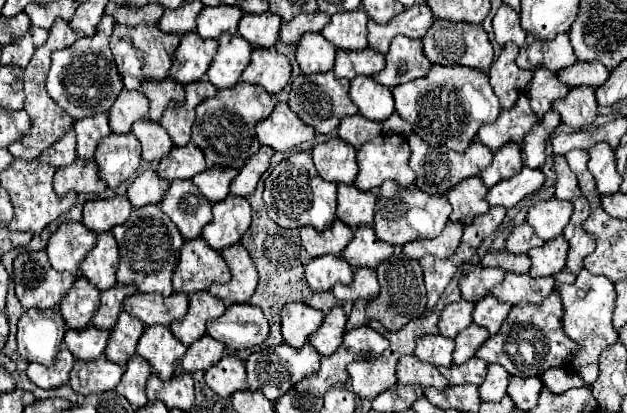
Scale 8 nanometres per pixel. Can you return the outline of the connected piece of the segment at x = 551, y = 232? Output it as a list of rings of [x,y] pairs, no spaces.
[[[545,200],[537,202],[527,212],[527,224],[537,232],[539,238],[551,240],[563,232],[573,214],[573,206],[569,200]]]

